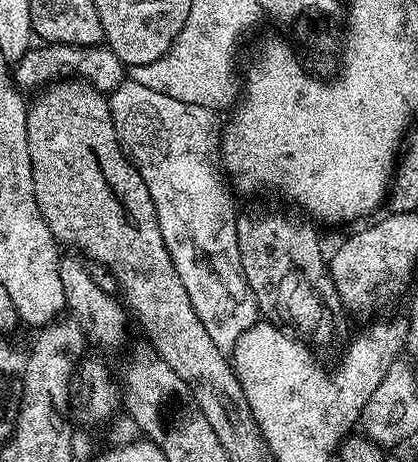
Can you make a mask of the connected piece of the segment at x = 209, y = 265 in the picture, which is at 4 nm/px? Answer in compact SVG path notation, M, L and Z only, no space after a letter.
M130 79L122 81L108 99L117 142L148 188L156 209L161 237L188 291L189 301L203 323L204 330L208 331L209 338L223 354L229 353L233 351L240 334L256 324L260 317L255 295L240 266L238 214L234 212L232 196L222 182L224 176L218 165L220 130L216 126L217 117L202 105L180 102Z

